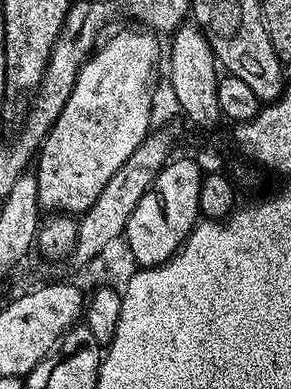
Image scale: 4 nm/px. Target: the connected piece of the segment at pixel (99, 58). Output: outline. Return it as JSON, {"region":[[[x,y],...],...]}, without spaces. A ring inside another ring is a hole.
{"region":[[[136,30],[117,31],[93,51],[79,69],[63,111],[42,140],[35,155],[42,212],[84,213],[91,209],[107,181],[151,132],[153,78],[163,47],[157,44],[154,32]]]}

